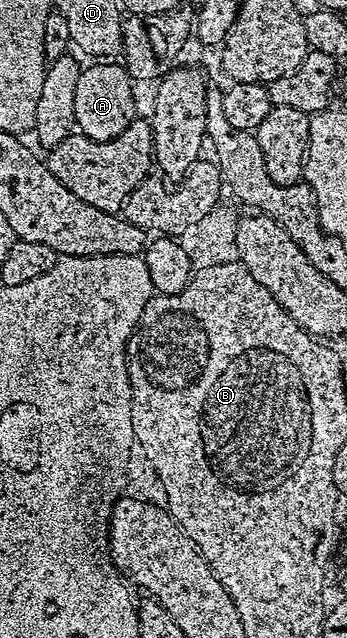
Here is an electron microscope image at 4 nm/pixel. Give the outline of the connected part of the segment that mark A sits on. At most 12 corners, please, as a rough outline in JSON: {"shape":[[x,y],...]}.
{"shape":[[112,60],[85,65],[76,130],[114,140],[137,117],[134,80]]}

